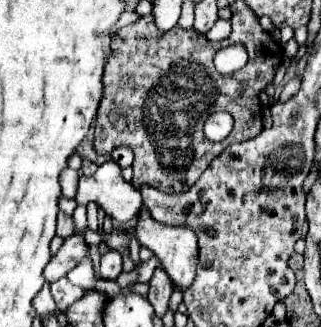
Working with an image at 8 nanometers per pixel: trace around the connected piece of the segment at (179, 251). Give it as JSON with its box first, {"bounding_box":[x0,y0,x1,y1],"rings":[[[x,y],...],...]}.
{"bounding_box":[132,203,198,292],"rings":[[[143,203],[138,214],[138,224],[136,224],[136,228],[132,228],[132,232],[142,246],[152,250],[154,256],[160,258],[162,268],[168,272],[170,280],[174,282],[174,288],[184,292],[194,282],[196,264],[198,264],[198,242],[196,242],[196,234],[190,228],[176,228],[176,226],[158,224]]]}

